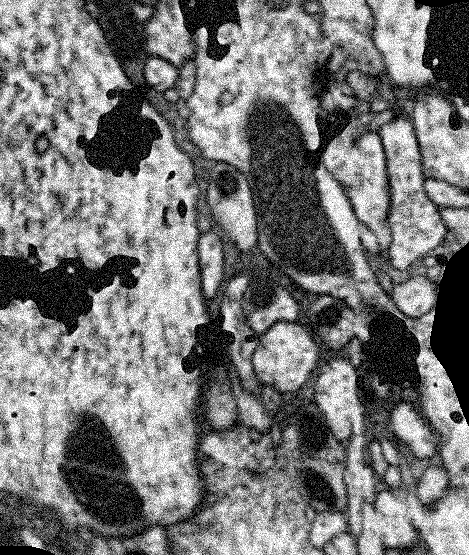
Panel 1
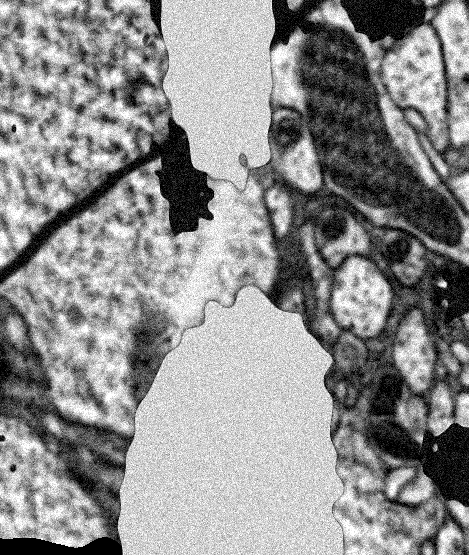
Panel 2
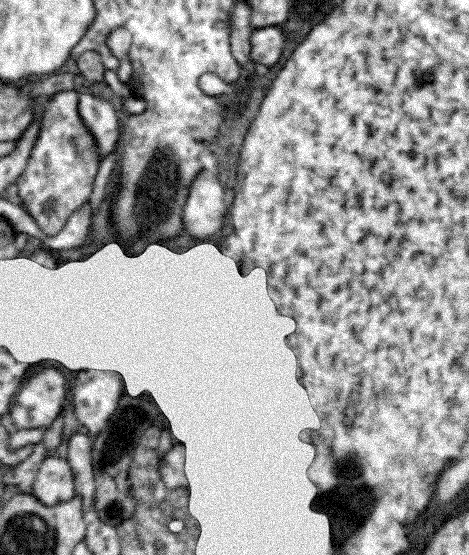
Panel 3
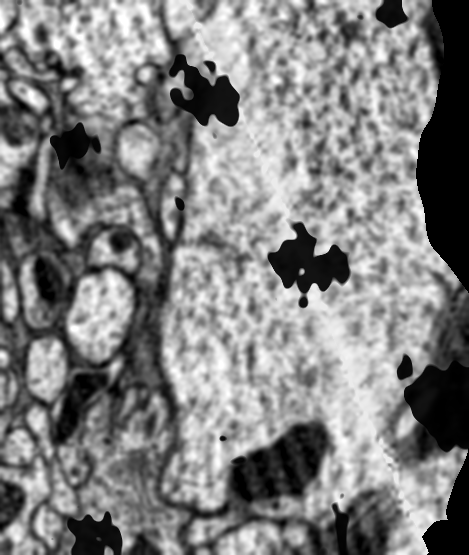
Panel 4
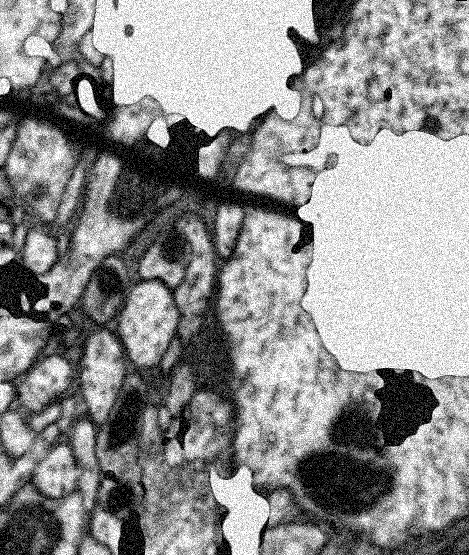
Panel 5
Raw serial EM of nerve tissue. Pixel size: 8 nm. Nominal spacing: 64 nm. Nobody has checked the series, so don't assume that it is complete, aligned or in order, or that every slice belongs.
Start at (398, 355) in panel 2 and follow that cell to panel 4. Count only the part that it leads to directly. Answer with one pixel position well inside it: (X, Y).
(47, 367)

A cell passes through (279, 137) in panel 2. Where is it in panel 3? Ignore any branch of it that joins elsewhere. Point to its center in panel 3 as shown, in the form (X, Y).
(207, 205)

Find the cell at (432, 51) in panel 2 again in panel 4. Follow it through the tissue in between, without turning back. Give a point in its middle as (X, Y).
(30, 95)

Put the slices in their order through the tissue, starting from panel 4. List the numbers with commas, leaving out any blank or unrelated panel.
4, 3, 5, 1, 2

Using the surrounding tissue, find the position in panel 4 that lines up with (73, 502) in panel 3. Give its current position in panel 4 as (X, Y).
(35, 465)

